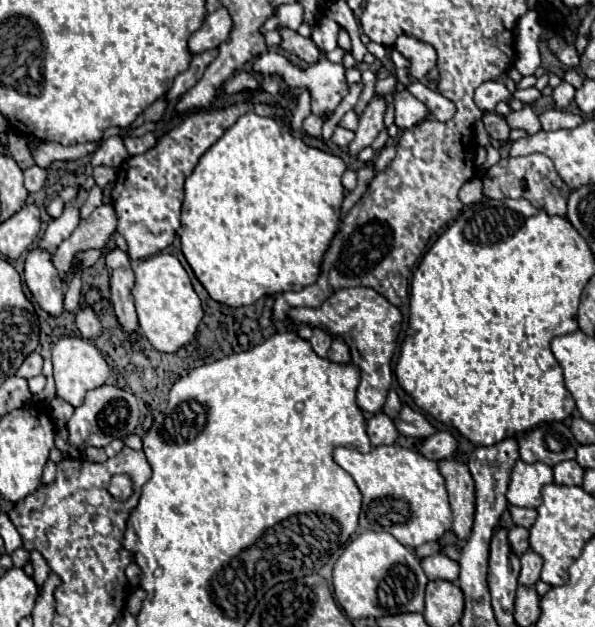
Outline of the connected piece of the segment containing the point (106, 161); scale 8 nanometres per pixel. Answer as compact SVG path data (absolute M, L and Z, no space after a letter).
M110 137L110 139L106 139L106 141L100 145L100 149L92 155L92 165L94 165L94 167L106 165L106 167L118 169L126 159L128 159L128 151L126 151L126 147L124 147L122 137Z

